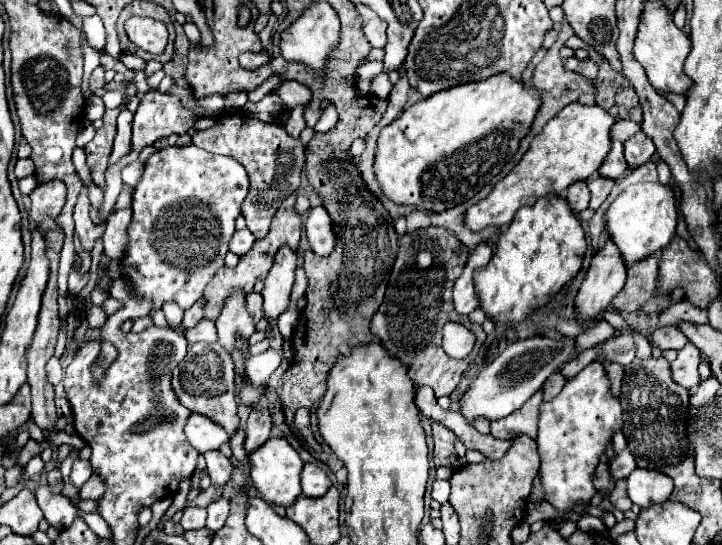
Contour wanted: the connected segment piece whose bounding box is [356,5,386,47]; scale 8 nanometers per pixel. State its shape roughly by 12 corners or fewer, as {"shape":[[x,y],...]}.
{"shape":[[356,5],[372,47],[386,45],[386,21],[366,5]]}

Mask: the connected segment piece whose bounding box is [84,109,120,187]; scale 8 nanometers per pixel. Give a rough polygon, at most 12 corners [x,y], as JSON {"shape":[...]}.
{"shape":[[106,109],[104,125],[84,147],[92,181],[104,187],[104,171],[120,109]]}

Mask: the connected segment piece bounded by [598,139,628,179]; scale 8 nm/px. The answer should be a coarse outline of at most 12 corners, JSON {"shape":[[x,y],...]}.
{"shape":[[612,139],[612,149],[598,173],[618,179],[626,169],[622,141]]}

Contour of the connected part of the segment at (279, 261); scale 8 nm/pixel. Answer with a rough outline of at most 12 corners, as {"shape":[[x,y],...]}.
{"shape":[[280,247],[264,279],[266,319],[290,301],[296,251]]}

